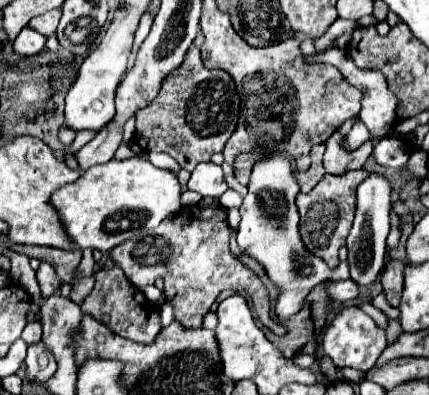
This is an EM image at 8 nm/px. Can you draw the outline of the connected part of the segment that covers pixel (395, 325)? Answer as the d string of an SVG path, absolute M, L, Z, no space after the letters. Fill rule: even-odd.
M388 319L388 327L386 327L386 339L388 339L388 345L392 345L402 333L404 333L404 329L400 327L400 321L398 321L398 319Z

